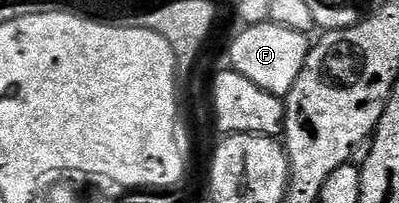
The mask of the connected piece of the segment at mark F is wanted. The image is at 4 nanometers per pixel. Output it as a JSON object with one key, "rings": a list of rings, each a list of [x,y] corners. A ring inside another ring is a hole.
{"rings":[[[273,22],[243,27],[243,32],[230,44],[230,64],[233,71],[244,74],[248,82],[256,82],[260,90],[268,90],[274,96],[285,97],[292,90],[296,78],[300,78],[300,70],[304,70],[304,62],[312,47],[312,40],[305,32],[288,30],[288,26],[280,26]]]}

